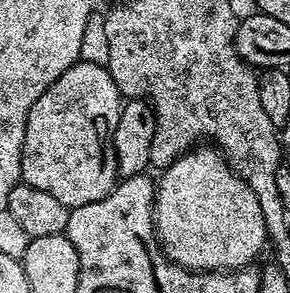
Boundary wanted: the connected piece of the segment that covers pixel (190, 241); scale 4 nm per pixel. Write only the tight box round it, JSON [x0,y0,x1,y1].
[155,144,268,272]

